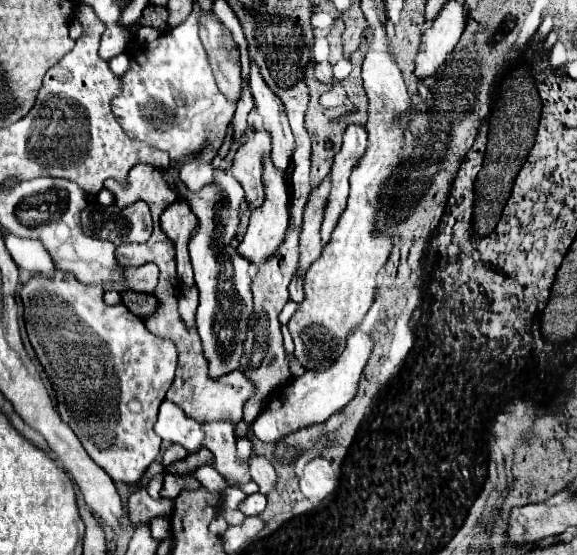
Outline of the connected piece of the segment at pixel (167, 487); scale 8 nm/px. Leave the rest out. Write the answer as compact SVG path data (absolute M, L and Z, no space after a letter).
M166 473L160 497L174 499L182 489L188 489L188 487L200 487L200 483L192 475L172 475L172 473Z

